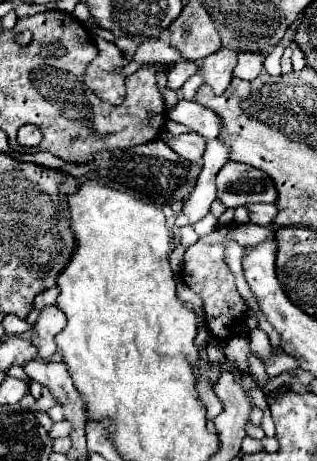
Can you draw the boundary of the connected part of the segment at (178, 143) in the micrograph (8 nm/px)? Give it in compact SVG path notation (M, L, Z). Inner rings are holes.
M189 132L189 134L181 134L181 136L175 136L169 140L169 146L183 158L191 160L191 162L199 162L201 156L203 156L203 150L205 150L205 138L195 134L195 132Z

